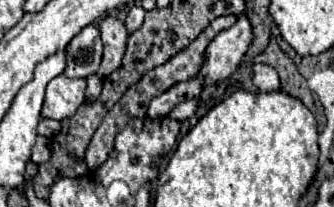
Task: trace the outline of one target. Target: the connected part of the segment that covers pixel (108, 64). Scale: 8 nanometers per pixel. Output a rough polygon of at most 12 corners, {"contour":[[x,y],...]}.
{"contour":[[114,16],[100,20],[104,56],[96,74],[120,68],[130,34]]}

